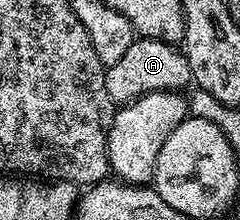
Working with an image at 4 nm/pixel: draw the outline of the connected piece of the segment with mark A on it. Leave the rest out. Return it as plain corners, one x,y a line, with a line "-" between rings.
139,37
117,59
117,63
106,66
105,91
109,91
109,99
116,106
122,107
139,97
149,95
153,91
183,91
192,84
189,59
178,44
170,45
161,39

